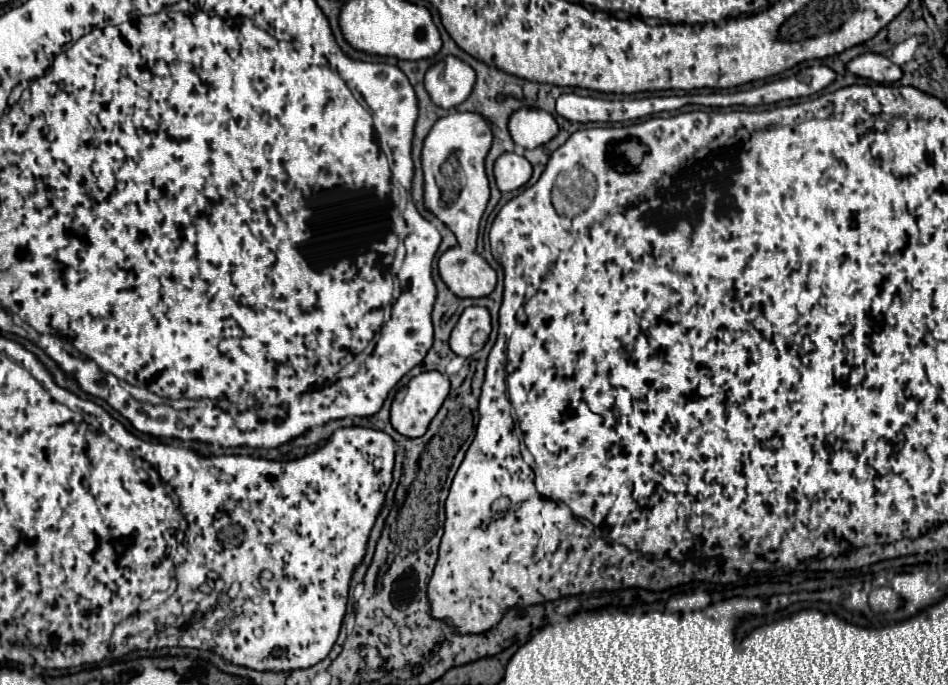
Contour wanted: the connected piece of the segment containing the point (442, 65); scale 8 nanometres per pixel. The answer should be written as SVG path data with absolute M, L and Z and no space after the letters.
M453 56L439 60L425 74L427 94L437 106L445 110L453 110L455 106L465 102L473 86L475 86L473 68Z

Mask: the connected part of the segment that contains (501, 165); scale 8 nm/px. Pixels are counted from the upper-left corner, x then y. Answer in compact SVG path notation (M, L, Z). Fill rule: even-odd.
M505 152L495 160L495 180L501 192L513 192L525 186L531 178L531 164L525 156L515 152Z

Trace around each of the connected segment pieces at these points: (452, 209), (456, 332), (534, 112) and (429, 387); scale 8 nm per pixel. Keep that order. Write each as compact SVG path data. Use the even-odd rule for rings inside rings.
M455 112L439 118L427 134L421 150L423 166L423 202L425 210L435 214L457 238L463 250L473 252L479 234L479 222L489 202L489 182L485 174L485 156L491 148L491 130L481 114Z
M469 306L463 310L457 326L453 328L449 346L457 356L469 358L471 354L483 348L489 334L491 334L489 310L481 306Z
M519 108L509 118L509 134L521 148L537 148L557 134L555 118L539 108Z
M421 372L411 378L393 398L393 428L407 438L423 436L447 394L449 380L439 372Z

